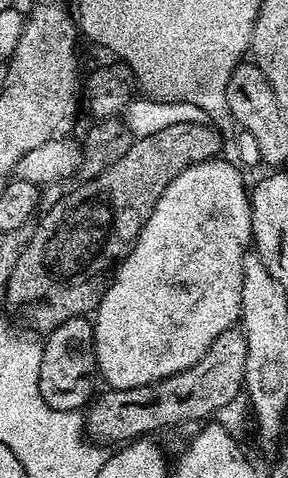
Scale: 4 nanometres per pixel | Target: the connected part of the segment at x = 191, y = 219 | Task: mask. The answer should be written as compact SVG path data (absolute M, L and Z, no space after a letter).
M212 158L190 164L187 168L182 168L171 179L169 186L165 186L165 194L161 194L161 198L157 198L157 206L153 206L153 214L149 214L149 222L145 222L141 234L135 239L134 246L131 247L130 254L115 269L113 279L107 285L107 293L103 295L102 302L99 303L99 307L93 313L97 372L102 379L104 376L108 380L108 385L111 388L140 388L146 384L155 384L158 380L169 378L186 368L192 368L211 349L217 334L236 327L237 321L240 319L241 286L243 285L245 258L253 248L251 197L248 185L243 185L242 174L244 175L244 173L230 159L228 159L229 161L223 159Z

